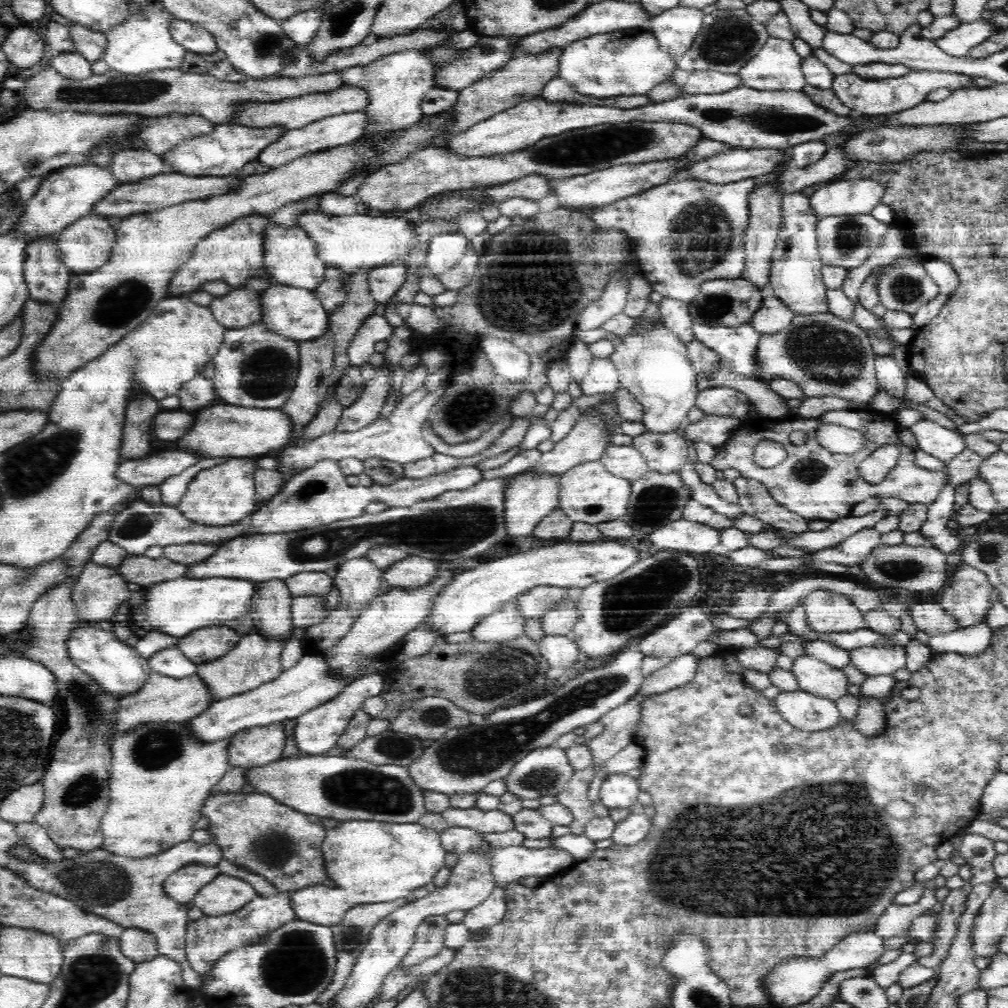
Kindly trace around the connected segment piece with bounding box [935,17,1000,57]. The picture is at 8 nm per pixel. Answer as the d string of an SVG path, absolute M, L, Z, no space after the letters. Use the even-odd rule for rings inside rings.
M983 17L974 22L961 24L954 30L949 30L942 38L937 38L935 43L940 47L940 50L952 56L968 57L971 48L983 43L998 29L1000 28L995 28Z

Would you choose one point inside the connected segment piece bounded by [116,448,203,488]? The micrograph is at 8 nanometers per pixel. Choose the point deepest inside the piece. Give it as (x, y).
(152, 470)

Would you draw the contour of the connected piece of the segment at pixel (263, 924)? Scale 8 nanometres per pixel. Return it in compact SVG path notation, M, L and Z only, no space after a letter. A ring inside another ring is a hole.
M290 892L275 893L274 896L256 895L246 906L220 916L204 916L200 920L190 921L187 926L186 952L191 967L202 976L206 976L214 962L226 952L246 945L254 945L263 940L268 933L281 928L295 919Z

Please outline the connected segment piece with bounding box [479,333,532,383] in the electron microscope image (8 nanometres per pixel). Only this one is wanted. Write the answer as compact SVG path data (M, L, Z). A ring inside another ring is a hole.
M483 334L479 346L504 379L522 382L531 372L532 357L510 341Z

